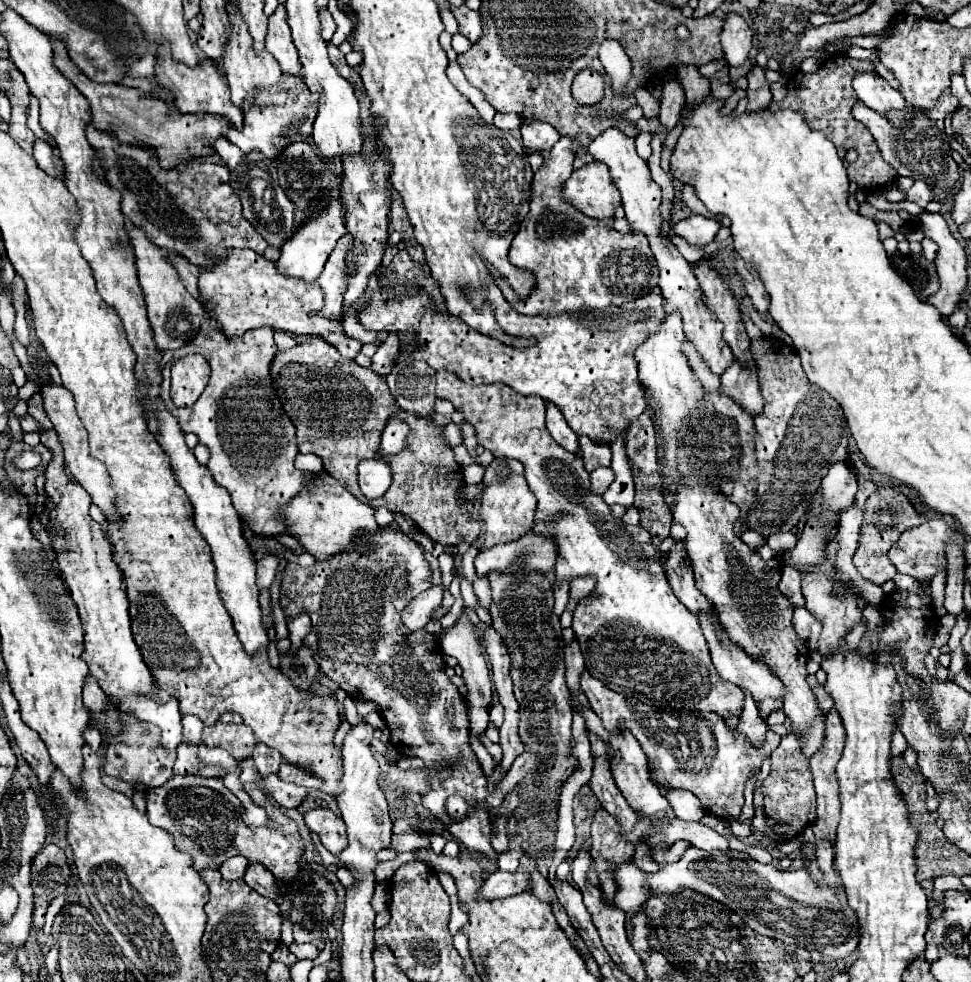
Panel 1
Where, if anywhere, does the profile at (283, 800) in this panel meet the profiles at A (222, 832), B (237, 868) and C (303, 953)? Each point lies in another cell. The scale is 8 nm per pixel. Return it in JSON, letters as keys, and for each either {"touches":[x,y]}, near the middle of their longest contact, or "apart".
{"A":{"touches":[263,789]},"B":"apart","C":"apart"}

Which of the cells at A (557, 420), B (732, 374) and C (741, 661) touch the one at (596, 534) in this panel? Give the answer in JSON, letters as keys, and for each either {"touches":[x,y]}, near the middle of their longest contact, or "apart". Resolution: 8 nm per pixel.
{"A":{"touches":[553,437]},"B":"apart","C":{"touches":[711,659]}}

